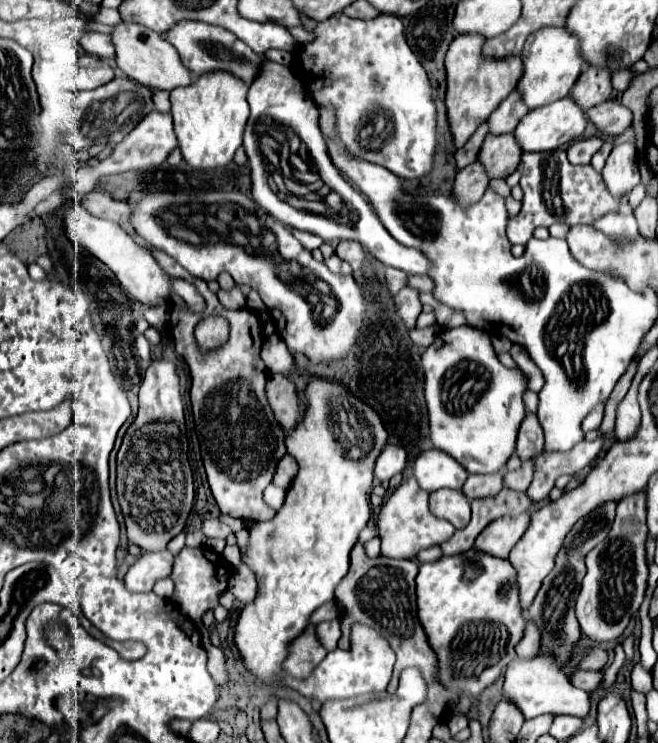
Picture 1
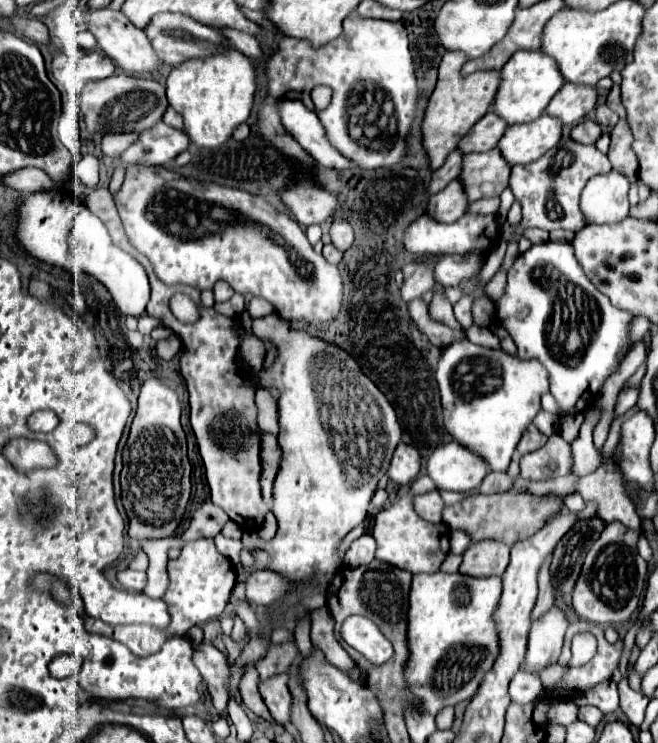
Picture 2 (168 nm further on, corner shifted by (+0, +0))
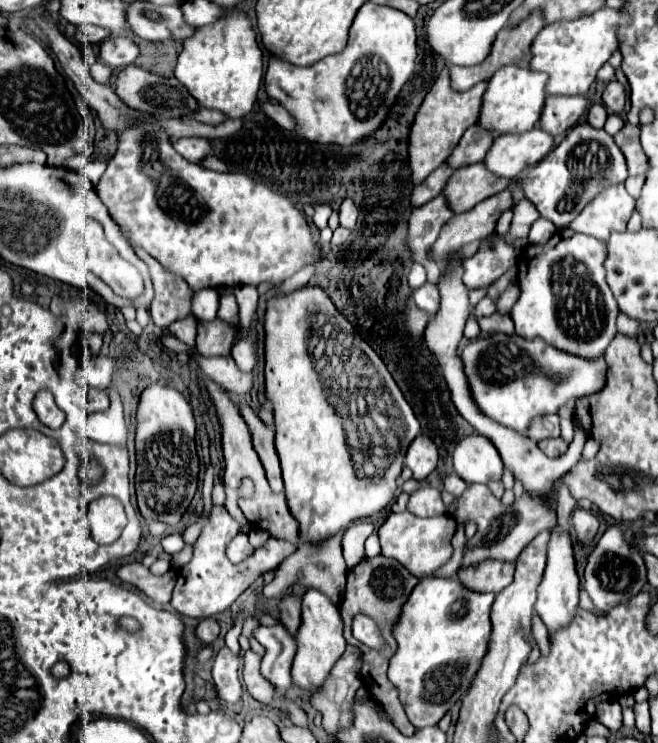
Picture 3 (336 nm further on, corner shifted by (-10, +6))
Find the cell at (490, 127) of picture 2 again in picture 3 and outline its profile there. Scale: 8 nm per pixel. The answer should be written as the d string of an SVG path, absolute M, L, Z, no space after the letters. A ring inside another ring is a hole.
M470 126L464 136L460 138L458 146L454 148L454 152L450 154L450 158L446 160L448 168L458 170L462 166L470 166L470 164L478 164L484 160L488 148L492 146L494 136L486 130L482 130L480 126Z

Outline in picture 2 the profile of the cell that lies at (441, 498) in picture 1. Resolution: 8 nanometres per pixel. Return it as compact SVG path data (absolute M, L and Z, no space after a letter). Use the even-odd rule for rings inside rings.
M432 490L428 494L422 494L422 496L416 496L416 502L414 502L414 508L416 512L428 520L428 522L442 522L442 512L446 508L442 496L438 490Z

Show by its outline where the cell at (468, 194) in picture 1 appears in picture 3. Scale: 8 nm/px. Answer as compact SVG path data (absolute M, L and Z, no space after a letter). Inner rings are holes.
M436 196L412 210L408 218L408 248L412 252L412 260L420 262L428 272L428 282L436 282L442 264L430 258L432 242L436 242L440 228L452 218L450 208L446 206L444 196Z

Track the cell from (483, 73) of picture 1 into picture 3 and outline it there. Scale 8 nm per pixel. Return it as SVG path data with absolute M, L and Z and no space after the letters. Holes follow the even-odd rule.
M448 68L442 70L438 80L430 88L430 92L426 94L424 102L420 104L420 110L414 116L410 136L408 136L408 160L410 160L414 184L420 184L432 170L436 170L450 156L450 152L456 148L464 130L468 126L476 124L484 90L486 90L486 82L480 82L466 92L454 92L450 88Z

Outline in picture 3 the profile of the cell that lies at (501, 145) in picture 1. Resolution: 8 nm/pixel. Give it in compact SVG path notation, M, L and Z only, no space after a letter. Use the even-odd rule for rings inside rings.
M472 164L456 170L450 176L448 184L442 190L442 196L448 198L446 204L454 214L462 214L508 186L510 186L508 178L492 176L492 172L484 168L484 164Z

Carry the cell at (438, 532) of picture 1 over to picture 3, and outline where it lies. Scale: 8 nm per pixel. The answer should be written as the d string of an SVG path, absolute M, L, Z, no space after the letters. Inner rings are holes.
M408 512L390 514L386 522L378 528L378 538L382 546L382 556L398 560L412 576L418 580L430 576L436 568L446 564L452 556L452 536L456 530L456 520L452 516L436 516L436 518L416 518Z

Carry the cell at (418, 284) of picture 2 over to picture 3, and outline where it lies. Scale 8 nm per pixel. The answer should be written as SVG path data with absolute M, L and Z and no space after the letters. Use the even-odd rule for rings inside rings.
M506 188L490 196L488 200L480 202L478 206L474 206L474 210L454 216L442 226L440 236L432 246L432 256L436 260L444 260L450 252L460 250L464 244L488 238L496 228L500 214L510 210L512 206L514 206L514 196L510 188Z

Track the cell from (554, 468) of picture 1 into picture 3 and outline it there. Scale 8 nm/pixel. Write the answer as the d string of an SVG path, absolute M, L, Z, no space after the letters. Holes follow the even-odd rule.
M546 438L546 440L540 440L538 446L540 446L540 450L542 450L548 458L558 458L558 456L562 456L562 454L566 452L566 448L568 448L568 444L566 444L562 438Z

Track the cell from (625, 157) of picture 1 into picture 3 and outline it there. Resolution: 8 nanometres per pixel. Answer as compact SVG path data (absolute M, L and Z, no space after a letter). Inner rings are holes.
M624 184L602 190L570 228L590 234L602 242L608 242L610 234L626 232L626 224L634 212L634 198L626 192Z

